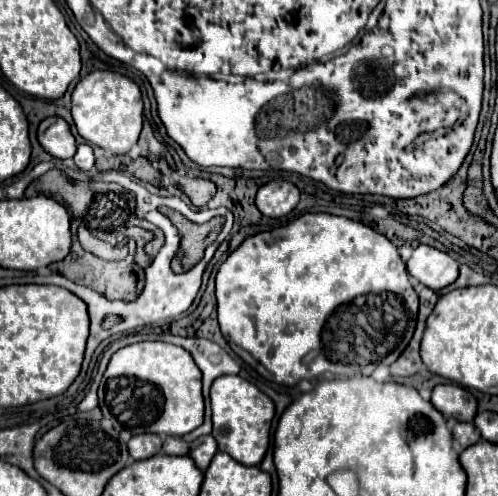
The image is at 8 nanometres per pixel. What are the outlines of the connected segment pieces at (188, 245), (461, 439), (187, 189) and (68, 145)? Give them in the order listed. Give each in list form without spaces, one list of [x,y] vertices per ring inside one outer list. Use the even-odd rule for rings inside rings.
[[[159,208],[159,210],[177,226],[179,236],[181,236],[181,246],[177,252],[177,266],[173,260],[173,272],[187,272],[203,258],[205,248],[217,238],[225,220],[213,218],[205,224],[193,224],[175,210],[169,210],[169,208]]]
[[[457,422],[453,426],[453,440],[463,450],[463,448],[479,442],[481,436],[479,436],[479,432],[475,430],[475,426],[471,422]]]
[[[181,178],[179,186],[189,196],[191,204],[197,206],[197,208],[205,206],[213,198],[213,194],[217,190],[211,180],[201,180],[201,178]]]
[[[45,118],[37,128],[37,140],[43,150],[49,152],[53,158],[65,160],[75,154],[75,138],[63,118]]]

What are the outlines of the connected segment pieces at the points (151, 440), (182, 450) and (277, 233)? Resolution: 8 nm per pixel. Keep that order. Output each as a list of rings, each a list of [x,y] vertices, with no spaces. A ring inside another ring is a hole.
[[[137,434],[129,440],[127,446],[133,460],[145,460],[161,452],[161,438],[157,434]]]
[[[165,436],[165,438],[163,438],[163,454],[185,456],[185,454],[189,454],[189,444],[187,444],[187,442],[183,442],[181,438]]]
[[[305,214],[281,228],[249,236],[219,266],[215,296],[219,326],[231,350],[265,380],[285,386],[325,372],[369,376],[377,364],[393,364],[413,336],[419,308],[397,248],[373,228],[331,214]]]

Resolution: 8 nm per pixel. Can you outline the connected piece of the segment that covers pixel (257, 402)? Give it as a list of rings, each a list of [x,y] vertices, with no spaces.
[[[221,376],[213,380],[209,398],[213,412],[211,436],[217,440],[217,450],[227,452],[239,464],[259,466],[269,446],[269,430],[275,416],[275,406],[271,398],[241,376]]]

